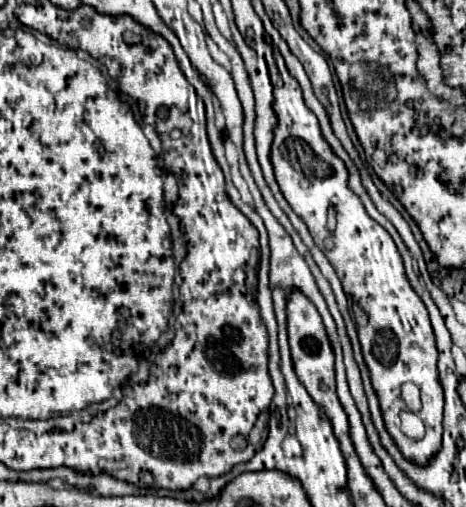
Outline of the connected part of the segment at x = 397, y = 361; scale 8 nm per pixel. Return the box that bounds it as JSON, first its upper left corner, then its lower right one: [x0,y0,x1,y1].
[270,65,444,467]

